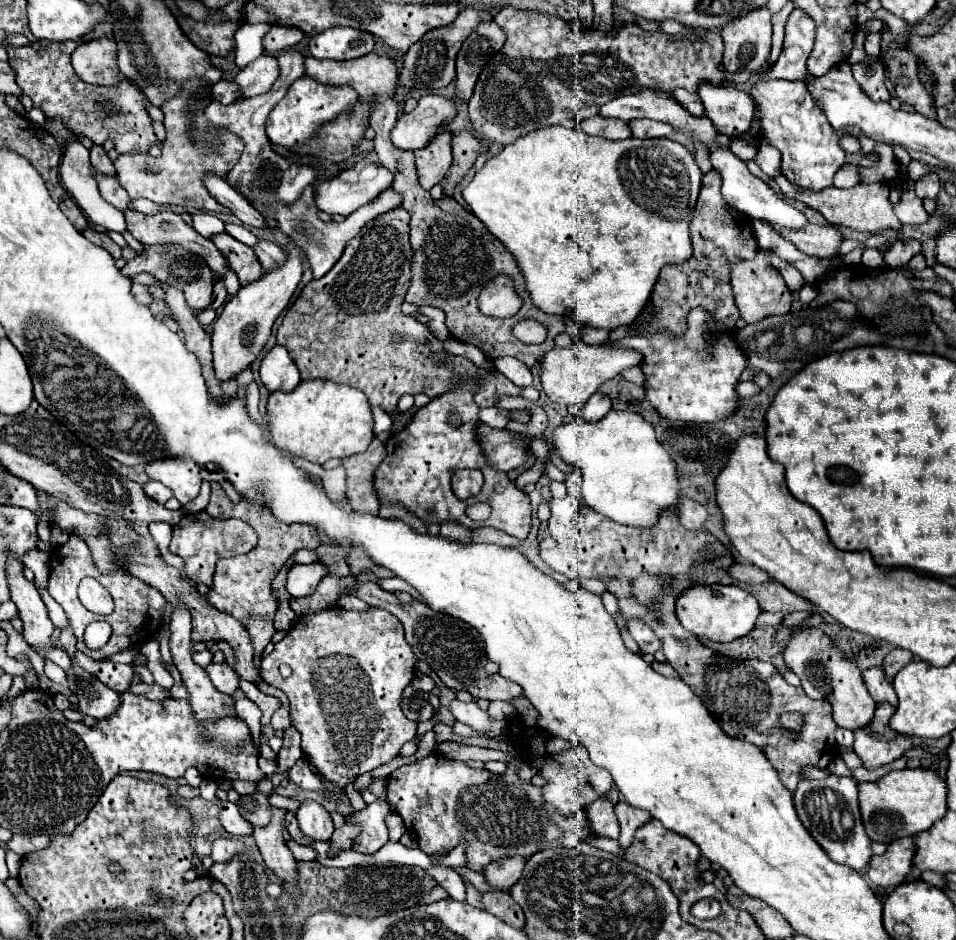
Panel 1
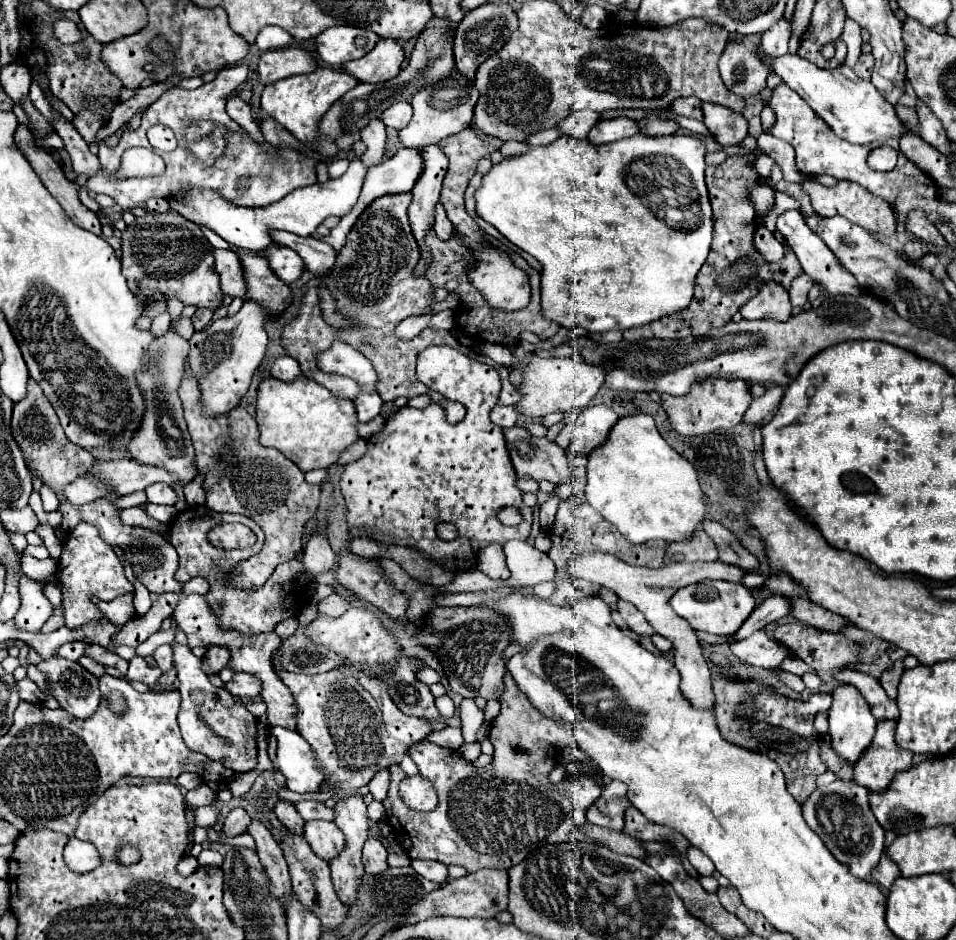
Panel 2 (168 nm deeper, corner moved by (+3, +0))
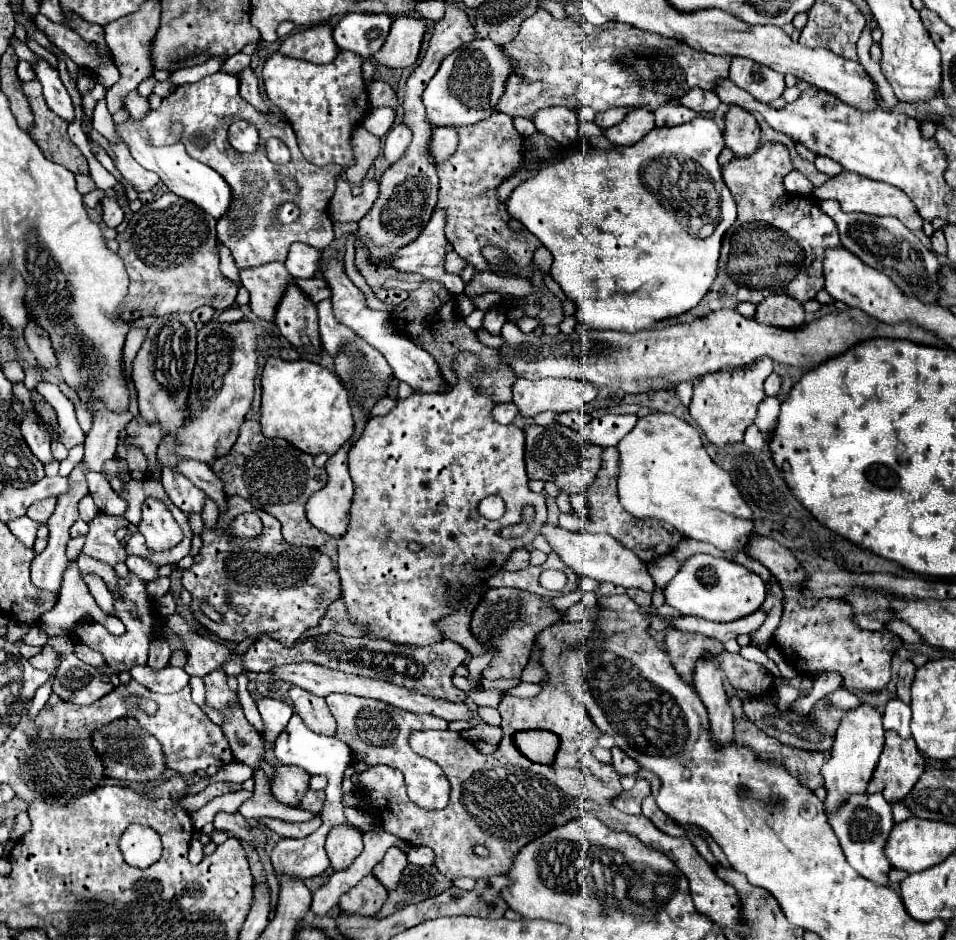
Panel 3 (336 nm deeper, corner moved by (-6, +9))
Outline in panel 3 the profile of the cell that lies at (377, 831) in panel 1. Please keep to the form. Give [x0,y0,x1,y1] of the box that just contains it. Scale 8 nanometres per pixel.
[372,848,406,890]

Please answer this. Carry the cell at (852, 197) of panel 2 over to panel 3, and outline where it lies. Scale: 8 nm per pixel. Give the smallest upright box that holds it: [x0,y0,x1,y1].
[814,172,922,232]

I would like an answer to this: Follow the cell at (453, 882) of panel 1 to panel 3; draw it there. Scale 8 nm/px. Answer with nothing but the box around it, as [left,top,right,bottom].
[406,846,434,866]

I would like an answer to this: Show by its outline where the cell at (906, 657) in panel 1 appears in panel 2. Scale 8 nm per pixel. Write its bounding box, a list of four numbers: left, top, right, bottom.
[879,659,905,699]

